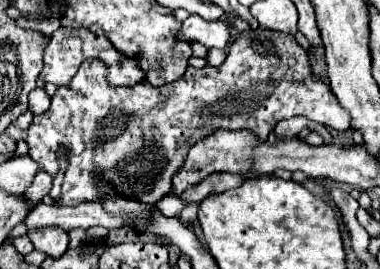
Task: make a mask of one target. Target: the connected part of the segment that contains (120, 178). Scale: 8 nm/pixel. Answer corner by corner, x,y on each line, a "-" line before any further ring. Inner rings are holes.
259,28
259,30
239,32
239,36
231,44
231,52
227,54
225,62
219,68
189,66
183,78
163,88
153,88
147,80
139,82
135,88
133,86
115,88
105,82
105,66
101,66
101,62
83,62
75,78
67,86
61,86
57,94
51,98
49,110
33,118
29,126
27,144
29,144
29,156
41,166
41,170
51,174
57,172
53,162
57,162
59,144
69,146
71,158
61,186
61,196
55,202
57,206
77,206
81,202
97,202
99,198
97,198
97,190
93,188
93,174
103,174
121,194
129,198
155,204
169,194
169,182
177,166
181,166
181,158
185,158
187,154
189,140
195,142
197,138
205,138
205,134
211,134
217,128
231,128
231,130
249,128
259,138
267,138
279,120
291,116
305,116
313,122
331,126
335,130
349,128
349,114
345,114
345,110
339,106
331,90
311,74
307,52
299,46
295,36
287,32
-
261,34
265,34
265,38
271,42
271,48
267,48
261,42
-
253,42
257,42
263,48
263,52
255,50

